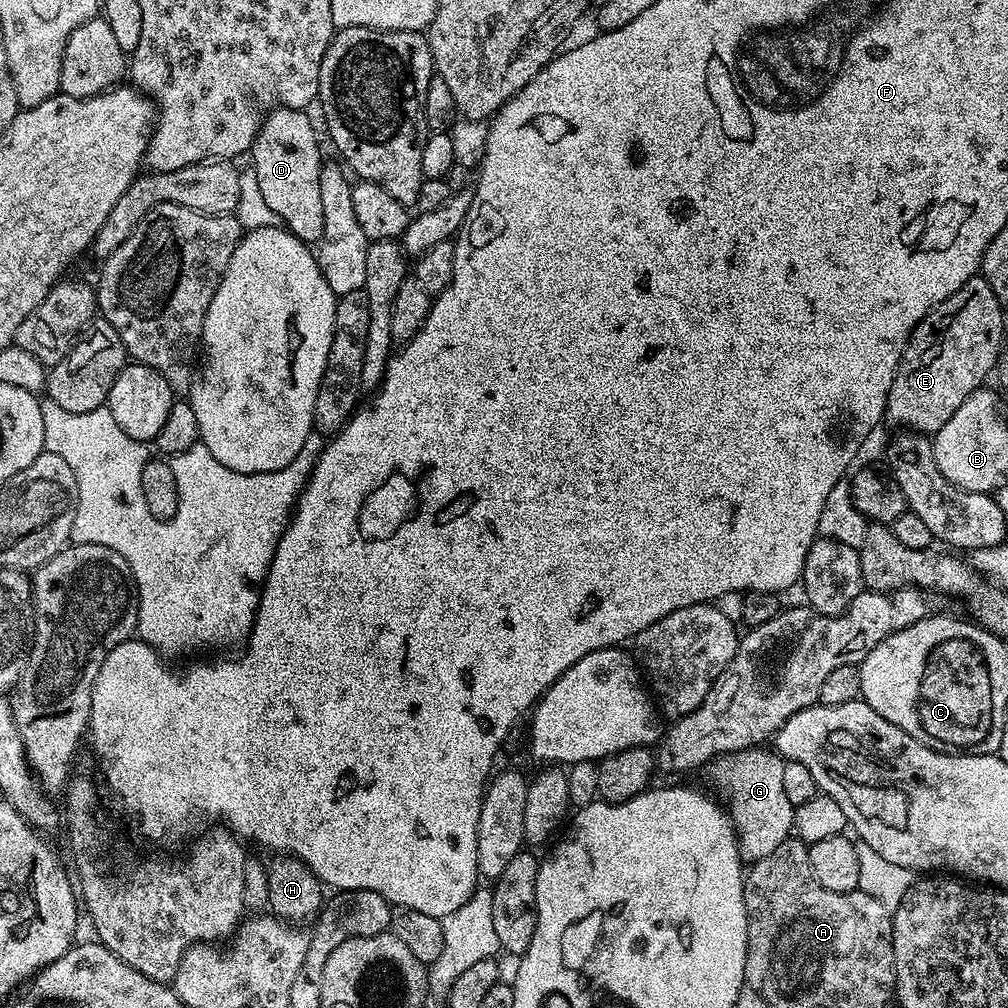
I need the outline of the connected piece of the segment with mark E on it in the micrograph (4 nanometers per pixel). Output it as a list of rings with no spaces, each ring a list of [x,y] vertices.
[[[980,274],[971,276],[961,288],[954,290],[954,294],[950,294],[950,298],[943,300],[937,308],[929,310],[922,318],[922,322],[919,326],[913,330],[912,337],[908,339],[908,345],[904,348],[900,365],[896,368],[896,377],[890,386],[888,401],[884,407],[884,420],[887,421],[887,423],[897,424],[897,429],[911,430],[925,434],[935,434],[939,428],[946,426],[946,422],[950,422],[950,414],[954,414],[954,410],[958,410],[958,406],[962,406],[962,402],[966,402],[966,398],[970,398],[970,394],[974,389],[981,387],[981,385],[987,381],[984,379],[986,379],[991,372],[993,375],[1000,358],[1000,349],[1005,347],[1006,344],[1006,340],[1004,340],[1004,312],[1006,312],[1005,305],[998,302],[994,290],[990,290],[990,282],[986,282],[983,275]]]

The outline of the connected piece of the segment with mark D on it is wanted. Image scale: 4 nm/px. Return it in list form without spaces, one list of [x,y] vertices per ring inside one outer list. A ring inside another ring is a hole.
[[[276,106],[273,112],[263,117],[260,131],[256,134],[256,141],[252,143],[250,157],[252,156],[251,171],[258,178],[258,190],[262,190],[262,198],[266,198],[266,206],[270,206],[273,217],[288,231],[293,232],[305,244],[315,245],[322,238],[322,197],[318,191],[318,174],[322,157],[320,157],[320,144],[316,141],[316,128],[307,115],[307,111],[299,108],[286,108]]]

